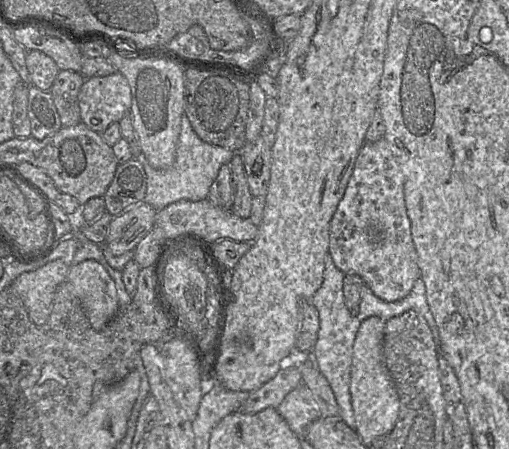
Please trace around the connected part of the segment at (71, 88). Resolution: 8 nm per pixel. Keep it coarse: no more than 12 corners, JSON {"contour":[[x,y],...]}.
{"contour":[[60,70],[49,91],[64,127],[81,122],[80,72]]}

